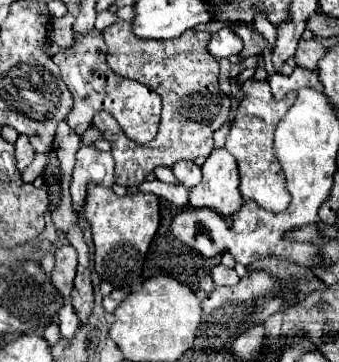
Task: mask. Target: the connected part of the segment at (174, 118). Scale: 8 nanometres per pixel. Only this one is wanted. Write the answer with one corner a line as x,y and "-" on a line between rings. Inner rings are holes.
117,21
105,29
103,37
107,43
109,67
125,79
133,79
151,87
163,99
159,133
147,145
135,145
135,141
123,133
119,123
107,111
99,111
93,117
93,125
103,131
105,139
113,147
111,153
115,159
115,181
125,187
139,187
159,165
169,167
177,161
193,161
199,155
207,157
213,151
213,133
227,121
231,107
231,99
223,95
217,85
219,61
207,53
207,41
211,39
211,33
191,29
175,41
143,41
133,35
129,21

